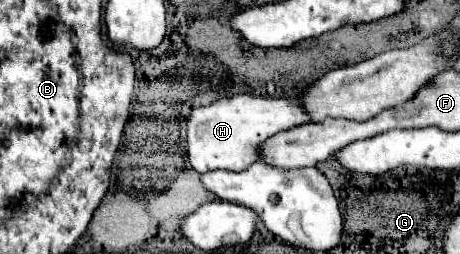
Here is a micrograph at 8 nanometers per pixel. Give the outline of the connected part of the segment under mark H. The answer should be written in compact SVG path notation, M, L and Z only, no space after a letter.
M234 95L218 99L206 107L198 107L188 117L188 163L198 173L212 169L242 171L258 161L258 145L278 131L308 123L308 115L300 107L298 97L262 97L262 95Z

